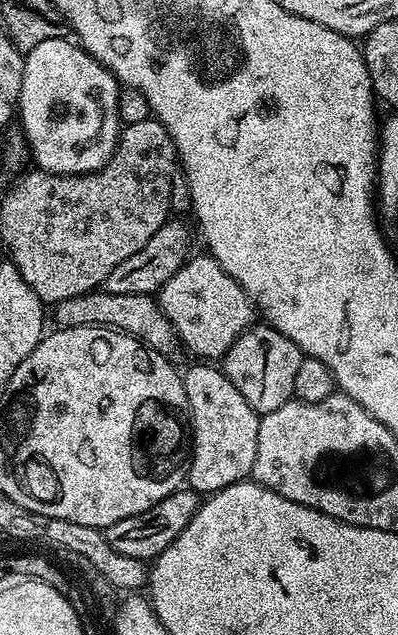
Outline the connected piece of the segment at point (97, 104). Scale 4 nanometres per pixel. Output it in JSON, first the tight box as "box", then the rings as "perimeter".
{"box":[17,37,123,175],"perimeter":[[[69,37],[42,41],[35,49],[24,52],[25,65],[23,85],[19,93],[17,109],[21,131],[28,154],[42,171],[53,175],[82,175],[103,169],[117,148],[123,130],[119,101],[122,84],[91,53],[81,47],[80,42]]]}

